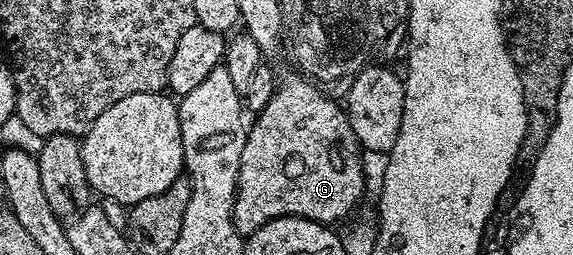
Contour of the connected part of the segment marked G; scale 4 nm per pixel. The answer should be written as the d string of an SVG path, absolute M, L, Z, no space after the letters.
M290 73L278 80L273 97L269 101L269 105L265 105L263 111L258 112L254 116L255 124L252 122L247 128L247 140L245 141L245 149L241 149L241 169L239 170L239 180L237 181L237 189L235 190L235 204L233 205L233 225L238 229L239 234L246 237L254 233L257 229L261 229L261 225L265 225L269 221L273 221L277 217L305 217L309 221L317 221L328 225L336 225L342 219L347 219L355 211L355 206L362 201L365 196L365 188L367 182L363 176L363 151L359 146L359 141L349 121L347 120L347 112L342 106L339 107L334 98L328 97L319 90L309 79L298 73Z

